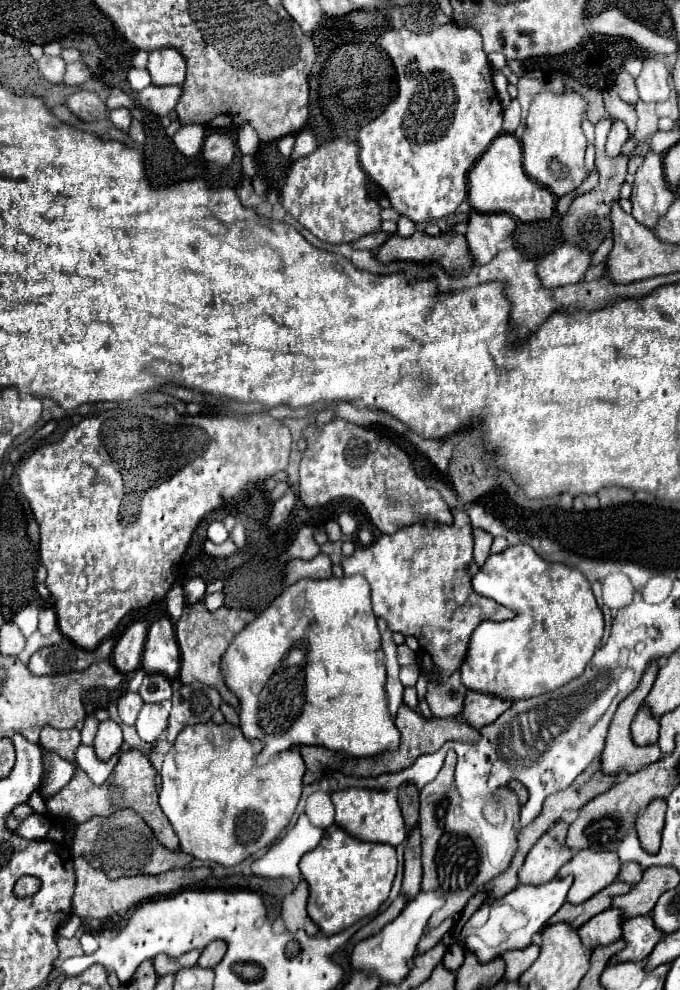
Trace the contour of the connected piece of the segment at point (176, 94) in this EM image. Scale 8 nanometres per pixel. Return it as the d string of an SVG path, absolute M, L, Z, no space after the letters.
M148 86L148 88L140 90L136 96L128 96L120 88L112 88L106 106L110 110L114 110L114 108L128 108L128 110L142 108L156 116L166 116L168 112L174 110L180 96L182 96L180 86Z

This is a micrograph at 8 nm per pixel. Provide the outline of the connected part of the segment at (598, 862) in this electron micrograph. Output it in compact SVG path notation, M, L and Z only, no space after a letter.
M594 850L576 852L574 858L568 864L564 864L558 872L558 876L562 878L574 874L574 884L566 900L572 904L580 904L592 898L618 878L620 866L622 862L616 852L594 852Z

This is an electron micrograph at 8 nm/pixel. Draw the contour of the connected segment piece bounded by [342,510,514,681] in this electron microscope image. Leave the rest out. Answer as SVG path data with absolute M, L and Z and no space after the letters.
M454 510L452 516L454 516L452 524L434 524L432 520L416 522L406 528L400 528L394 534L382 534L374 544L356 548L350 556L342 556L344 574L348 576L360 574L370 582L374 614L386 620L388 630L400 632L402 636L414 636L420 648L431 655L433 671L437 671L438 678L442 681L460 668L462 660L466 660L466 648L470 644L470 636L474 634L474 628L482 620L508 620L510 616L514 616L510 608L502 608L500 604L494 604L490 598L478 596L470 588L470 580L474 572L480 570L480 566L474 564L474 556L472 556L474 550L472 524L468 514L462 510Z

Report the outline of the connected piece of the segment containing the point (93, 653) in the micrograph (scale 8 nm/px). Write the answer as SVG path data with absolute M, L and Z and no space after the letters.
M64 638L62 642L54 644L54 646L40 648L30 658L28 668L36 676L66 674L66 672L84 670L98 660L108 660L112 656L114 644L116 644L114 638L106 638L96 650L84 650L84 648L78 648L72 640Z

